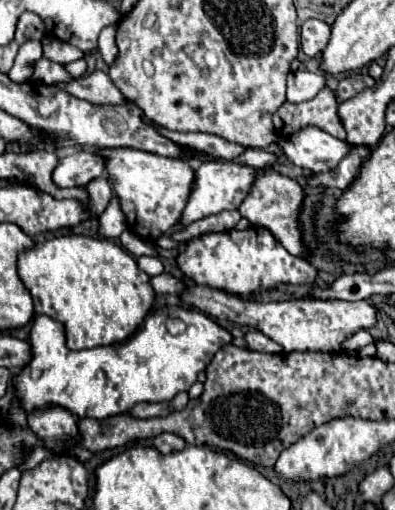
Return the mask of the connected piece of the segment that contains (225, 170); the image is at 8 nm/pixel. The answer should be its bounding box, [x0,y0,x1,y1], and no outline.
[179,160,255,226]

